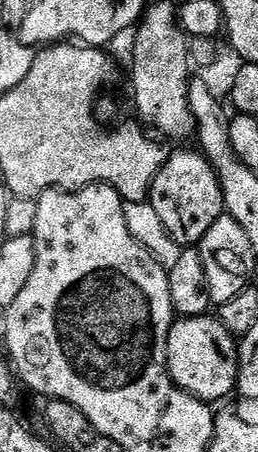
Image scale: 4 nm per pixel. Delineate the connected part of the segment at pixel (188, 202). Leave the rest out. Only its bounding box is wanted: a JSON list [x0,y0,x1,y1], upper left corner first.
[150,150,224,248]

